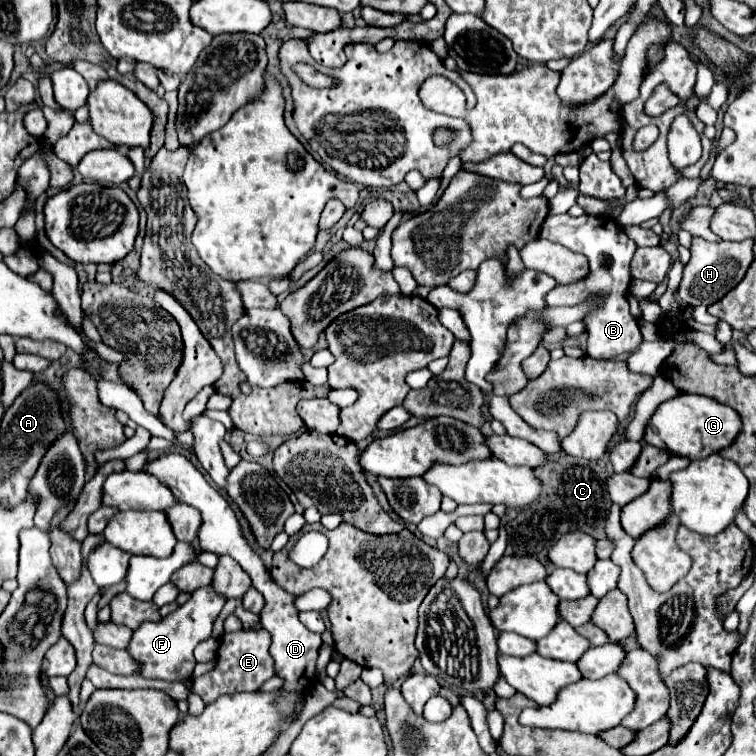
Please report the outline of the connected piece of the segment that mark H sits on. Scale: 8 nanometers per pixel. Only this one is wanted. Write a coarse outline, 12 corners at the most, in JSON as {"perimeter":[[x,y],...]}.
{"perimeter":[[693,238],[677,296],[711,306],[753,262],[753,240]]}

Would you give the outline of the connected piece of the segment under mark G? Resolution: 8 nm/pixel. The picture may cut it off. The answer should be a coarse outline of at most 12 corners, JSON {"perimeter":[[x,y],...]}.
{"perimeter":[[713,398],[659,404],[645,442],[701,460],[741,432],[739,414]]}

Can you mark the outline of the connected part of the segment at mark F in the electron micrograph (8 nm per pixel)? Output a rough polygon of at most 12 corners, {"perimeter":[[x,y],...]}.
{"perimeter":[[213,586],[159,622],[127,652],[139,676],[191,680],[199,642],[225,604]]}

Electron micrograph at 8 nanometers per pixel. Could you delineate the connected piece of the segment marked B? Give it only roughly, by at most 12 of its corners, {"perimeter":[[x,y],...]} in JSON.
{"perimeter":[[547,216],[541,238],[589,258],[549,306],[605,302],[585,316],[587,356],[627,356],[643,336],[629,314],[637,244],[613,218]]}

